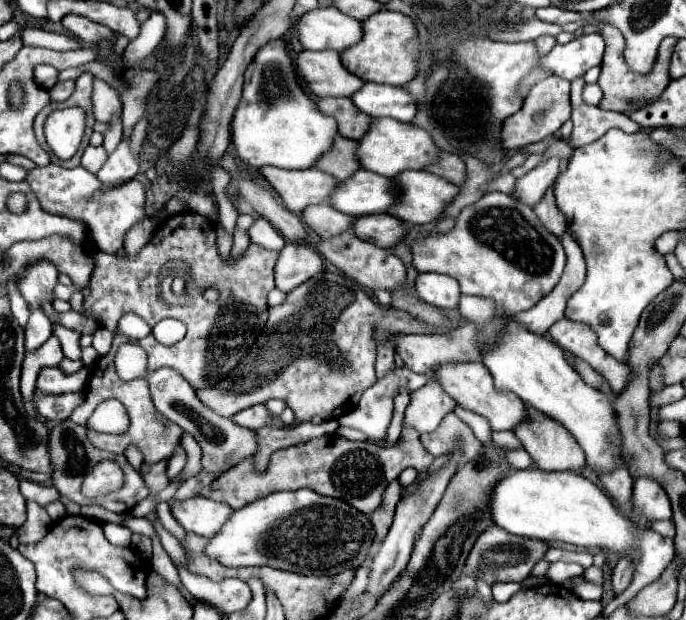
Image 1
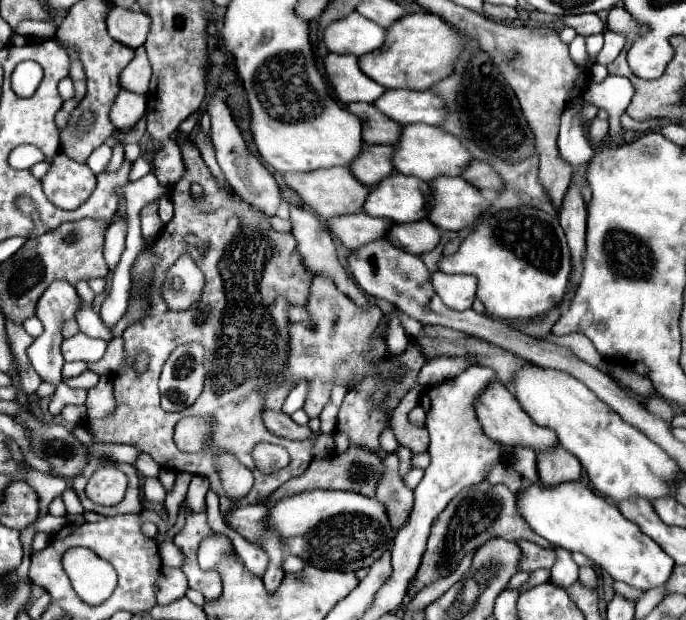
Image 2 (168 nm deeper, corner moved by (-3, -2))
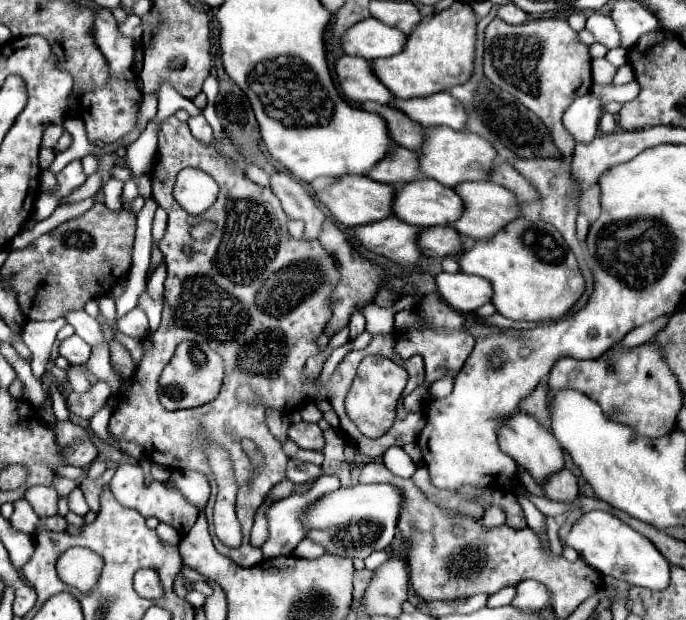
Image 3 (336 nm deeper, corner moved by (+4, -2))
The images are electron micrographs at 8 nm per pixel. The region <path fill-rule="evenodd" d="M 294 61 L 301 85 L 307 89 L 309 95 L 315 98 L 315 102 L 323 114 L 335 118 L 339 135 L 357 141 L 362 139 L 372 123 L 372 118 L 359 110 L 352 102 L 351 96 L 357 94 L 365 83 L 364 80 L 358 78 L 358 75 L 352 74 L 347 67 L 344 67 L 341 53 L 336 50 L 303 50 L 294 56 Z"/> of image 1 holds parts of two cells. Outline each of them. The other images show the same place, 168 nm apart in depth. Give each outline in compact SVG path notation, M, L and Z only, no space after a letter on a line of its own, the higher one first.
M303 50L294 56L301 85L309 95L351 98L364 86L364 80L344 67L336 50Z
M317 97L315 102L323 114L335 118L339 135L342 137L358 141L363 138L363 135L366 135L372 118L362 113L351 98Z

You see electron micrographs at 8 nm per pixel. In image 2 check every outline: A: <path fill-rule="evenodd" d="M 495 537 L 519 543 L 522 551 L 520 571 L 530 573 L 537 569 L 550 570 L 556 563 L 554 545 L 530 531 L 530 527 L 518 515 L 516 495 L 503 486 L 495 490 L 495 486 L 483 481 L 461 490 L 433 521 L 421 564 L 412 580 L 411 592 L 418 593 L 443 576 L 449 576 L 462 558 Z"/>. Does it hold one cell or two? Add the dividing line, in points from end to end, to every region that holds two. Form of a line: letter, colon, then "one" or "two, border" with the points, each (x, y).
A: two, border (518, 542), (521, 539), (525, 539), (553, 549)

